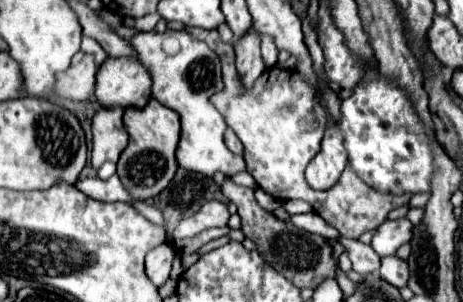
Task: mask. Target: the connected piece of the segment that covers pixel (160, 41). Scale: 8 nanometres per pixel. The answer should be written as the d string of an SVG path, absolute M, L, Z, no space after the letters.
M166 30L164 34L140 32L130 42L150 72L152 96L180 114L182 134L176 150L178 166L190 172L200 172L204 176L212 176L218 170L234 176L236 172L246 170L244 158L232 154L226 148L226 122L208 100L212 94L222 90L220 62L214 50L208 48L208 44L194 40L190 34L178 30Z

